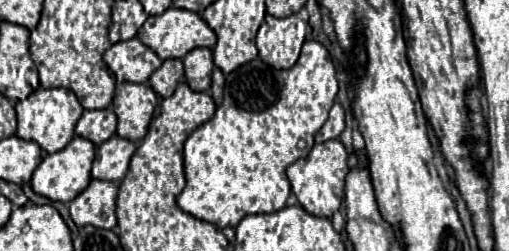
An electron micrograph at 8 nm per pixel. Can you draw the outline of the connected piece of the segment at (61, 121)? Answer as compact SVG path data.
M38 88L26 100L16 104L16 114L18 114L16 136L40 144L40 148L48 154L58 152L74 138L74 128L76 128L76 122L82 116L82 112L84 112L84 108L80 106L80 102L76 100L72 90L68 90L68 88L50 88L50 90Z

